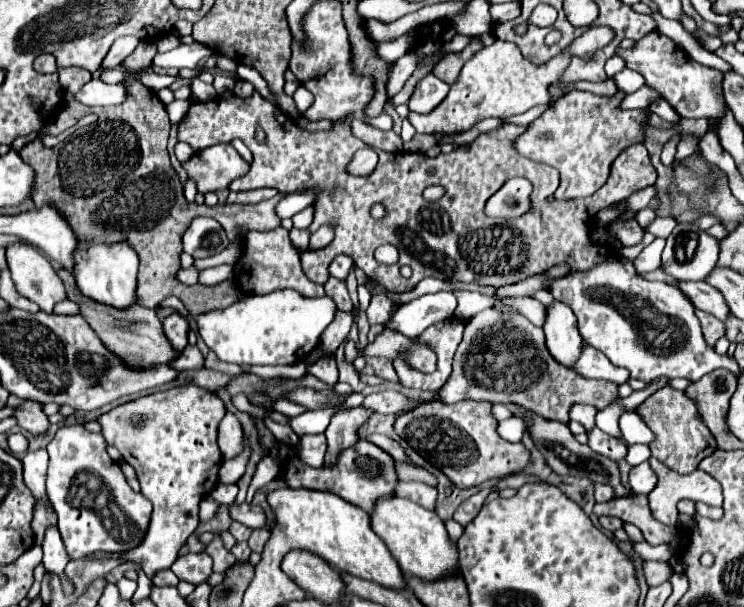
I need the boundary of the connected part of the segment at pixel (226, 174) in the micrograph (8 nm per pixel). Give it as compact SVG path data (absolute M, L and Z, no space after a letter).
M230 143L214 145L198 151L190 161L184 163L190 179L198 183L198 191L218 191L228 189L230 183L250 169L250 165L238 155Z

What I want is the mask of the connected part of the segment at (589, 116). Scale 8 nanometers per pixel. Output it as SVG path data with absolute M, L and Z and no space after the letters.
M570 91L562 99L558 99L554 105L550 105L536 121L530 123L528 131L518 137L516 149L524 157L550 163L552 167L560 171L562 177L560 177L560 187L556 189L556 199L580 199L580 197L592 195L596 189L600 189L606 183L610 165L618 157L618 153L622 153L626 147L634 143L644 141L642 127L646 123L646 115L638 109L622 111L618 107L622 97L624 97L622 93L616 93L614 97L600 97L600 95L586 93L586 91Z

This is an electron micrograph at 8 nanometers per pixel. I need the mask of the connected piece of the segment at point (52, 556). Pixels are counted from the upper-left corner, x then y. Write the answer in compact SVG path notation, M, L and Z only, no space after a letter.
M50 527L46 531L46 537L44 537L44 559L42 559L42 565L52 571L52 573L58 573L60 577L64 575L64 567L66 563L70 561L70 557L66 555L66 547L60 539L60 533L56 527Z

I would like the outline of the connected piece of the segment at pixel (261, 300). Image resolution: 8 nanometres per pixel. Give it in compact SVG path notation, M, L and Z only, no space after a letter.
M278 289L268 295L250 295L244 301L238 301L222 311L210 311L196 317L198 333L222 361L238 363L238 365L294 365L300 359L304 361L320 343L322 331L328 323L334 321L336 303L330 297L304 297L294 289Z

